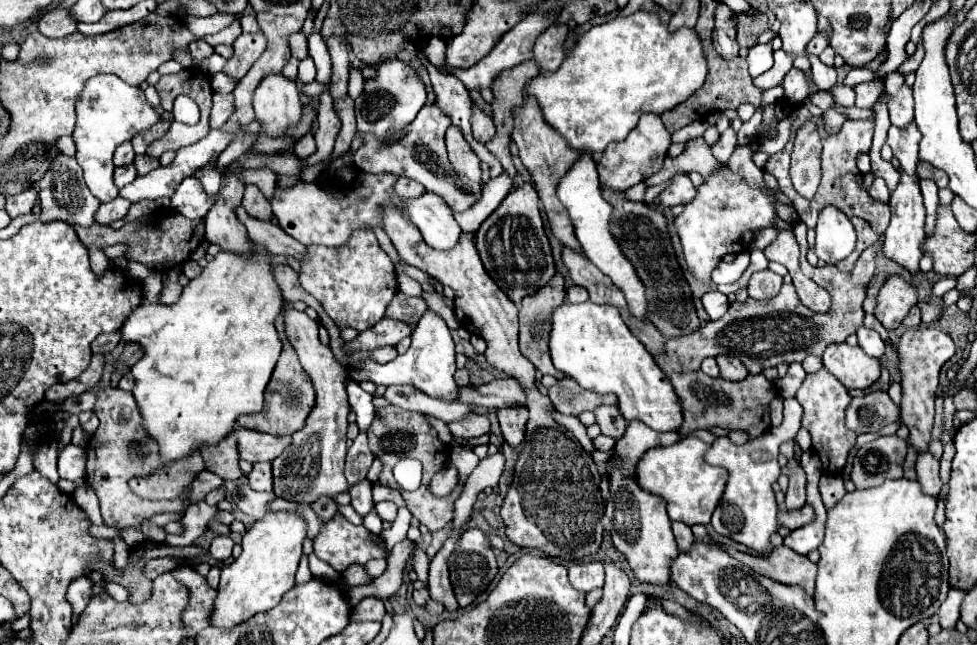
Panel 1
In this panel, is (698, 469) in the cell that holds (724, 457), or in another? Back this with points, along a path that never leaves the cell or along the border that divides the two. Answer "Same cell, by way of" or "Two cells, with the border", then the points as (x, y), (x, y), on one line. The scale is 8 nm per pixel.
Two cells, with the border (719, 504), (721, 497), (723, 497), (724, 488), (727, 486), (728, 471), (724, 467), (709, 465), (705, 461), (704, 456), (711, 448), (711, 445)

